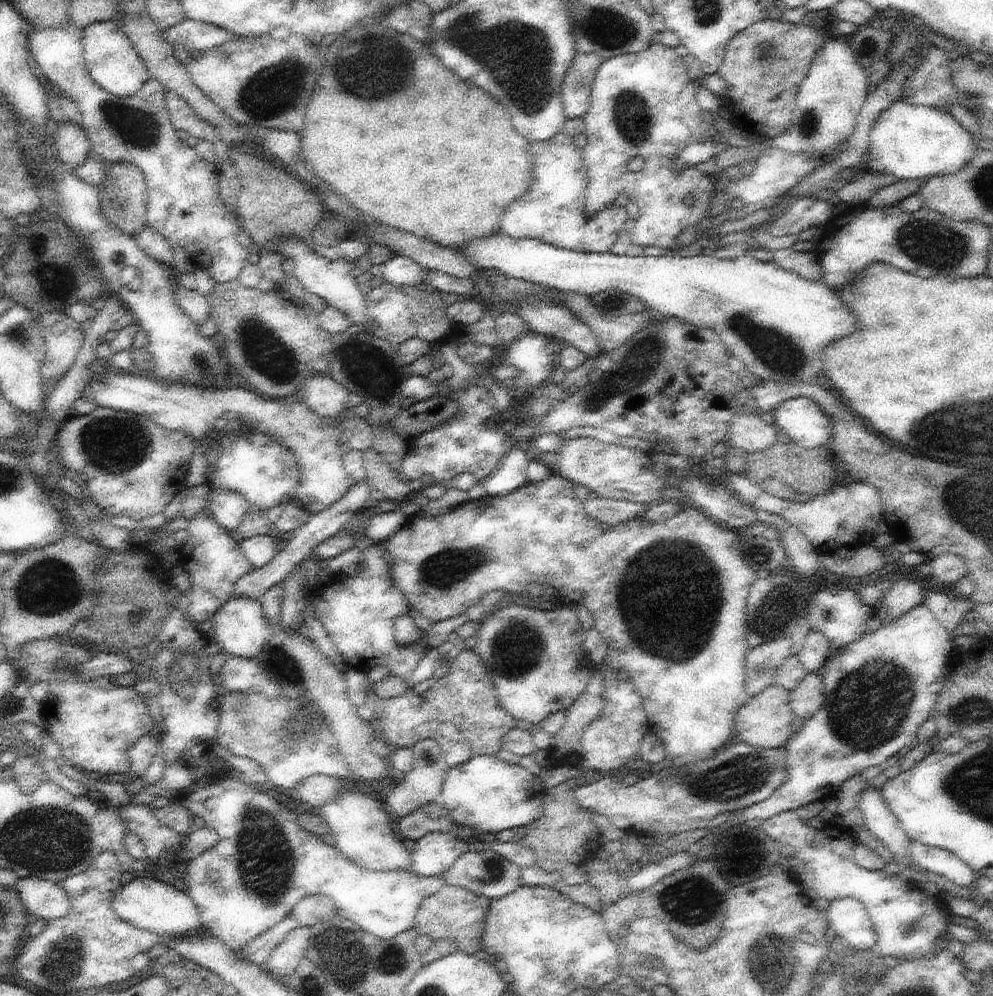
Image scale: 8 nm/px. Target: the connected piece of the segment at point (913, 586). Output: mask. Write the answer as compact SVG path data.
M902 577L884 596L888 605L888 620L898 620L906 612L925 602L920 584Z

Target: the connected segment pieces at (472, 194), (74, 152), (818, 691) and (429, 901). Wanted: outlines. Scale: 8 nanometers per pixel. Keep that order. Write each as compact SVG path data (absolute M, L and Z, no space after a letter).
M378 24L370 28L370 34L368 34L368 26L358 26L348 30L346 34L340 34L332 42L326 54L322 76L318 78L316 88L310 96L306 111L306 126L302 132L302 154L308 166L322 181L329 184L331 189L344 196L350 205L360 210L366 218L378 220L382 224L400 228L404 232L456 249L464 248L472 240L486 238L492 236L494 232L499 232L500 222L507 208L510 208L514 200L522 198L528 192L533 174L532 166L534 166L530 156L530 144L531 142L514 128L504 106L487 90L478 88L468 80L462 80L420 40L414 40L410 34L398 34L388 26L382 28Z
M60 124L54 134L54 141L58 156L71 168L82 166L93 153L86 131L76 124Z
M822 672L808 673L800 686L792 691L790 708L794 710L796 716L804 718L805 721L810 720L818 714L818 710L826 702L824 692L825 682Z
M445 884L438 892L422 901L413 927L420 934L426 934L435 941L454 940L458 951L473 955L482 949L482 932L486 926L490 902L489 898L474 894L467 888Z

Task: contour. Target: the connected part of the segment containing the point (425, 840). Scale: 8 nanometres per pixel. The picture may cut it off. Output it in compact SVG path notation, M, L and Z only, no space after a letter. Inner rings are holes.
M431 832L422 836L416 841L415 848L412 853L412 868L416 873L424 877L443 877L446 872L454 866L458 856L464 854L466 842L460 839L459 836L454 836L451 832Z

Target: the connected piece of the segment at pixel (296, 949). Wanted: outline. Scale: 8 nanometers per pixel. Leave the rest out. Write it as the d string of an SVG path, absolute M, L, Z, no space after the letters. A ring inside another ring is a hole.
M302 926L293 930L284 938L282 944L278 944L272 951L270 960L265 961L265 968L279 978L280 976L290 976L302 960L307 957L306 951L312 940L312 928Z

